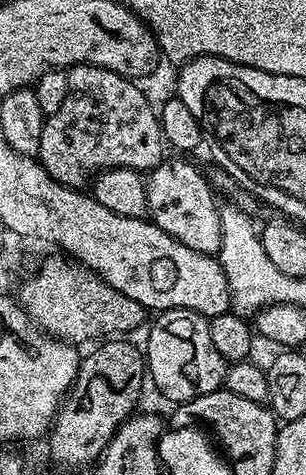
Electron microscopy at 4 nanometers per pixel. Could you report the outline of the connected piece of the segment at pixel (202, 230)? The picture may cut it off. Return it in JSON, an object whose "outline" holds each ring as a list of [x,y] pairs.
{"outline":[[[164,159],[161,164],[146,174],[147,183],[147,211],[149,220],[161,231],[165,231],[173,239],[177,239],[185,247],[198,253],[208,255],[218,254],[221,247],[221,215],[219,214],[220,202],[215,201],[215,193],[211,190],[209,182],[203,178],[203,173],[195,165],[190,165],[190,160],[171,161]]]}

